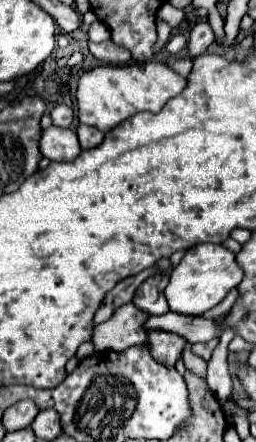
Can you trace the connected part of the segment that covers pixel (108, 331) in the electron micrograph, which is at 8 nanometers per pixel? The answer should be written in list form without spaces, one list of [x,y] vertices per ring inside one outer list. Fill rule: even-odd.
[[[127,303],[119,307],[113,317],[93,331],[93,345],[96,352],[125,351],[133,345],[147,345],[149,333],[145,329],[145,321],[149,315],[145,311],[139,311],[133,303]]]

